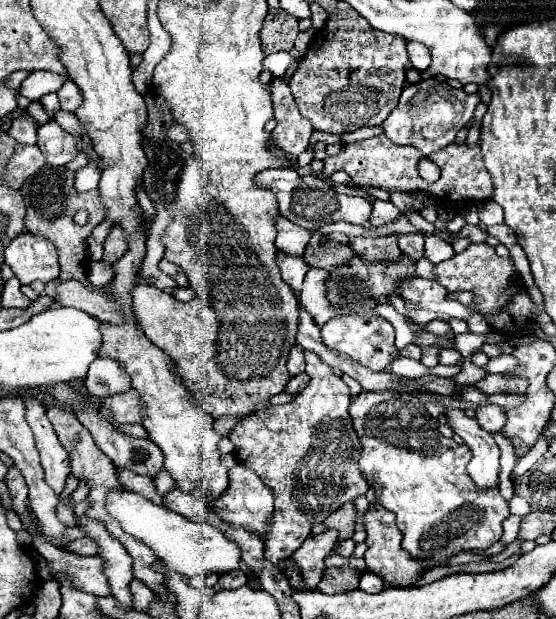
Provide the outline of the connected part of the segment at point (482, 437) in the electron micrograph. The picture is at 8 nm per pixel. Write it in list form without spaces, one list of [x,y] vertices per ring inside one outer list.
[[[446,410],[448,426],[454,428],[458,436],[464,438],[468,448],[472,450],[472,460],[466,466],[466,472],[474,480],[478,488],[498,488],[500,480],[500,448],[494,442],[490,432],[484,432],[476,420],[468,418],[462,410]]]

